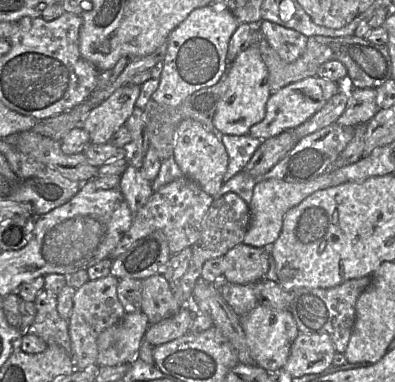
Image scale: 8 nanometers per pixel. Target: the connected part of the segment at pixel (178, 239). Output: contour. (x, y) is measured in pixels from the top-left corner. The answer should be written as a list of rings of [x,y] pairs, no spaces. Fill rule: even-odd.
[[[185,176],[165,184],[153,192],[146,204],[135,213],[130,228],[109,254],[108,259],[116,259],[133,243],[157,230],[166,236],[171,255],[192,247],[199,238],[202,221],[213,200],[213,196],[204,192],[196,182]]]

